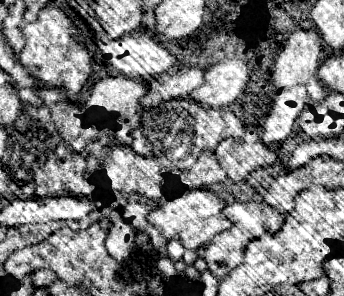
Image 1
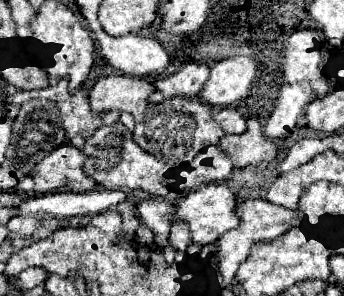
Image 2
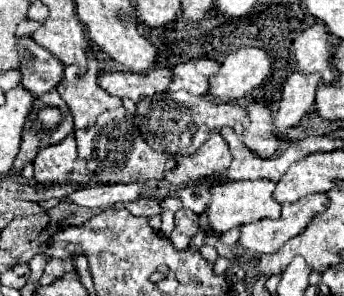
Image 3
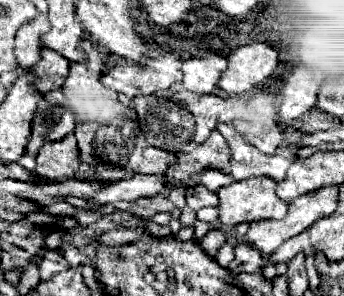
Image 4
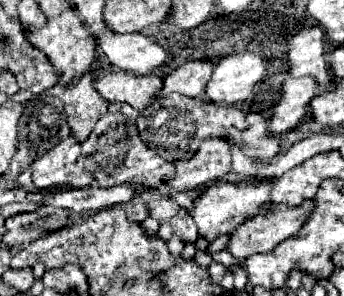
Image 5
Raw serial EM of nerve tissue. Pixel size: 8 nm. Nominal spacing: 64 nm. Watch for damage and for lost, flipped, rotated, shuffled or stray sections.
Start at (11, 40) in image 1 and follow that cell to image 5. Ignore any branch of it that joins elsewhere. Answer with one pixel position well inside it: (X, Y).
(29, 12)

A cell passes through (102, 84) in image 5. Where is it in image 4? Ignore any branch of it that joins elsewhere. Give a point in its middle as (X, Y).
(160, 74)

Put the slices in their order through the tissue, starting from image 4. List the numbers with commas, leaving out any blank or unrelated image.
4, 3, 5, 2, 1

